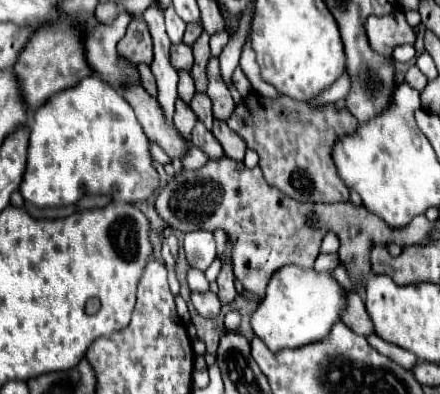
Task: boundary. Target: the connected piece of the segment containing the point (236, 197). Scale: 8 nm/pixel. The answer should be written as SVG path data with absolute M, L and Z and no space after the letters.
M226 156L220 158L220 160L208 160L208 162L206 162L202 168L198 168L198 170L180 170L180 172L176 172L176 174L168 180L168 184L162 186L162 188L158 190L154 206L156 206L156 212L160 214L160 218L162 218L162 220L172 228L172 230L178 230L178 232L184 232L184 234L194 232L194 230L202 230L202 228L204 228L204 230L218 230L218 228L224 230L226 236L228 236L228 240L232 242L232 268L234 268L234 276L242 282L242 286L244 286L246 292L252 292L252 294L256 294L258 298L264 298L266 286L268 286L272 274L274 274L278 268L294 264L294 266L300 266L300 268L308 268L308 270L310 270L312 264L314 264L314 260L316 260L316 256L318 256L320 242L322 242L322 238L324 238L324 234L326 234L328 230L336 232L338 238L340 238L340 260L342 260L342 264L346 266L350 280L356 282L358 278L366 278L366 276L368 276L368 244L374 244L374 242L368 242L368 240L378 238L378 232L382 232L382 230L378 230L378 222L382 222L382 220L380 220L376 214L370 214L370 212L368 212L366 208L362 208L362 206L354 206L352 202L344 202L344 204L300 204L300 202L296 202L296 200L284 196L278 188L268 186L268 184L264 182L264 178L262 178L260 168L252 168L252 170L248 170L242 162L228 160Z

